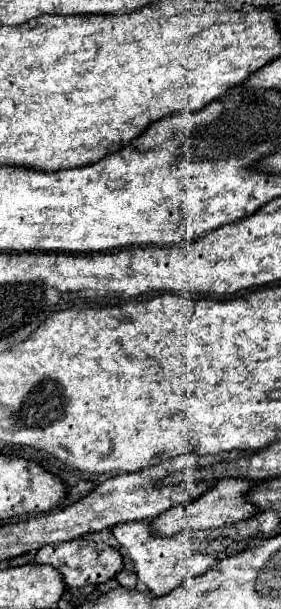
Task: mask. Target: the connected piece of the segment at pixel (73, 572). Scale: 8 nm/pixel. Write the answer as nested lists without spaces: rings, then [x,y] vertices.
[[[74,539],[74,541],[68,541],[68,543],[60,543],[58,547],[46,545],[46,549],[42,547],[40,551],[36,551],[36,561],[56,567],[62,573],[64,583],[68,587],[76,587],[76,589],[80,589],[88,583],[90,585],[106,583],[108,579],[114,579],[116,573],[122,571],[122,557],[116,549],[108,547],[106,543],[94,543],[94,541],[84,541],[84,539]]]

